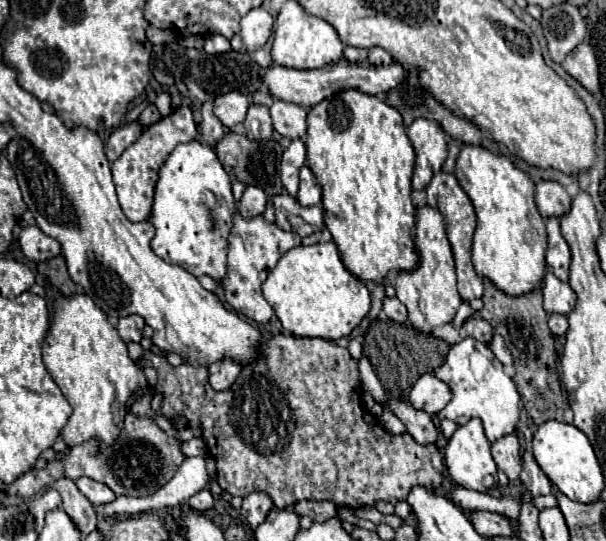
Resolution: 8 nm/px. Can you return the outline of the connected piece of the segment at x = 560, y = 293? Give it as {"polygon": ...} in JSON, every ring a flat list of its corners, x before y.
{"polygon":[[547,272,543,278,543,306,549,314,569,314,575,304,575,292,567,282,561,282,555,274]]}

